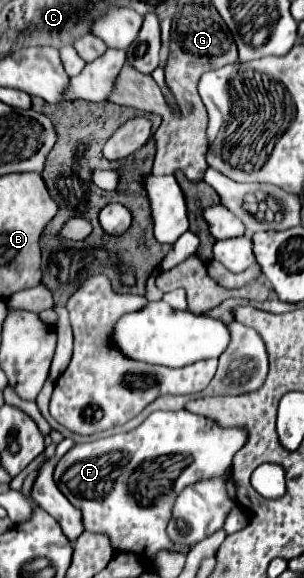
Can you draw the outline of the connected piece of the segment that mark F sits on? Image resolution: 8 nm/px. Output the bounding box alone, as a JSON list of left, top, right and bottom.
[55,411,247,559]

